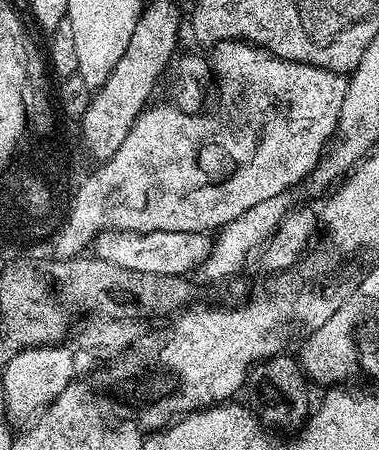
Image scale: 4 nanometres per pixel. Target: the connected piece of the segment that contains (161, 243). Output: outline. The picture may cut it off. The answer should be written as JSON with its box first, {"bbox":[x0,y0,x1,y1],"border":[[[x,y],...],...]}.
{"bbox":[93,230,212,276],"border":[[[159,230],[147,234],[133,234],[130,231],[101,231],[93,242],[93,253],[96,258],[111,261],[120,268],[151,273],[153,276],[186,276],[200,267],[210,255],[212,248],[212,236],[202,231],[178,233]]]}

